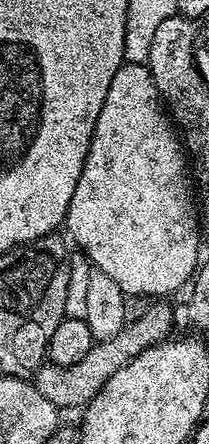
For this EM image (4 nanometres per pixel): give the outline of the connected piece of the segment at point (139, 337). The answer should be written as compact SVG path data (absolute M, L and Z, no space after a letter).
M153 301L142 317L128 322L122 328L122 332L118 332L118 336L114 336L109 342L96 342L90 348L90 352L86 352L86 356L82 360L78 360L78 364L69 366L45 364L41 366L34 375L34 385L38 388L38 392L42 392L42 396L46 396L46 400L50 400L50 404L54 404L57 408L83 407L86 400L97 394L102 388L102 384L106 384L106 380L110 380L110 376L114 376L114 372L118 368L122 368L127 362L134 360L134 356L138 356L146 348L169 341L170 335L173 333L173 331L171 332L172 310L164 302L167 301Z

